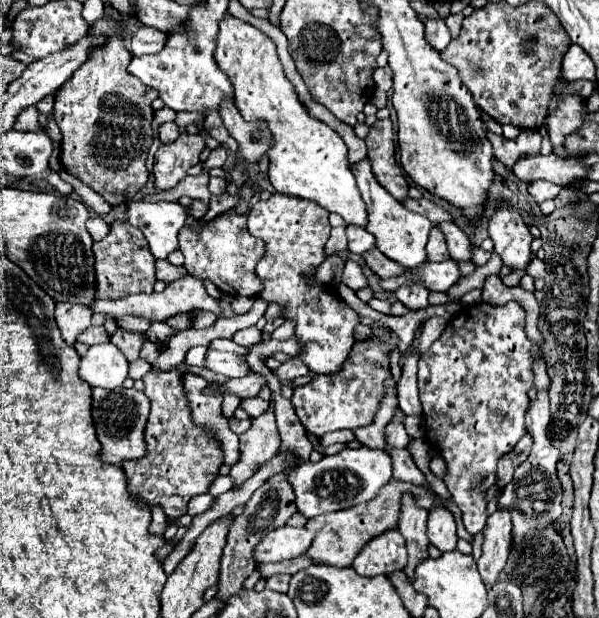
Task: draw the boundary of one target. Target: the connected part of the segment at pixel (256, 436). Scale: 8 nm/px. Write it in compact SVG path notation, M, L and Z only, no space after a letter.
M271 395L270 407L253 419L253 425L249 431L239 435L241 447L239 447L239 461L231 467L231 481L233 487L241 487L247 479L251 479L271 457L277 455L281 439L277 431L274 407L274 395Z

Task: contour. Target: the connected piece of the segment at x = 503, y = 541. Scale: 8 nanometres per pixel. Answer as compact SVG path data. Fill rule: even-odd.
M495 511L487 519L483 555L477 561L479 575L485 585L495 585L499 573L505 569L509 551L511 551L511 515L507 511Z

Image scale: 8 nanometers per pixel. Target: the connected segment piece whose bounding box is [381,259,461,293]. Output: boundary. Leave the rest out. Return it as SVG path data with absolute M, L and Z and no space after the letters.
M439 261L439 263L425 263L419 269L407 269L403 275L395 279L383 279L381 287L385 291L395 291L397 287L411 283L411 281L421 281L429 291L447 291L453 283L461 279L459 265L451 261Z

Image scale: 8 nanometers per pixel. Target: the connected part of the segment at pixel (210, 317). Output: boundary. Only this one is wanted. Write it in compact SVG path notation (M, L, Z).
M194 310L194 314L191 318L191 327L196 329L202 329L212 326L215 322L216 315L206 310Z

